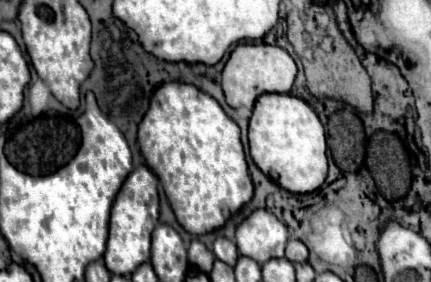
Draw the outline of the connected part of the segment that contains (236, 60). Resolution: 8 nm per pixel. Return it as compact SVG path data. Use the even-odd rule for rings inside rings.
M238 44L222 72L222 90L226 96L226 104L232 108L252 108L258 96L266 92L290 92L296 78L296 62L292 56L280 48L270 44Z

